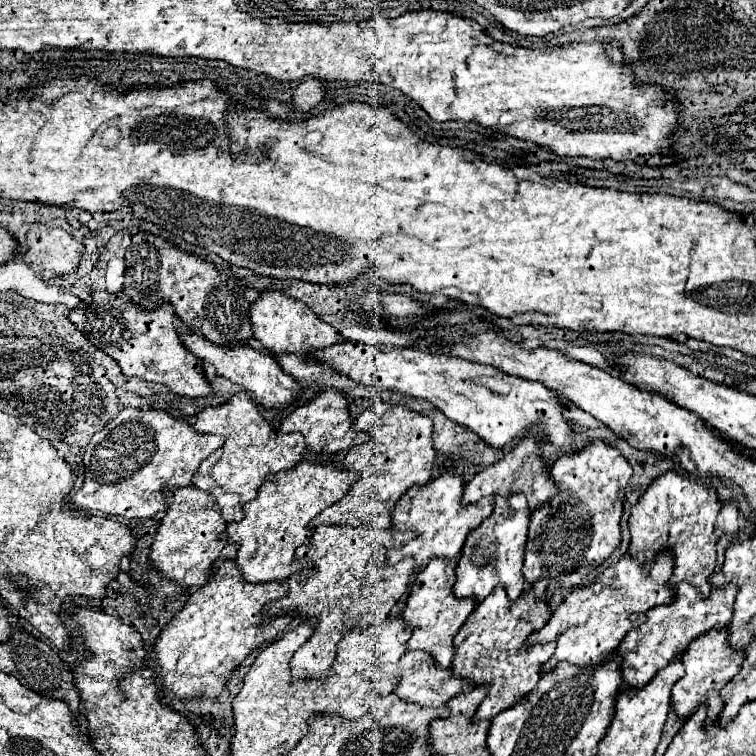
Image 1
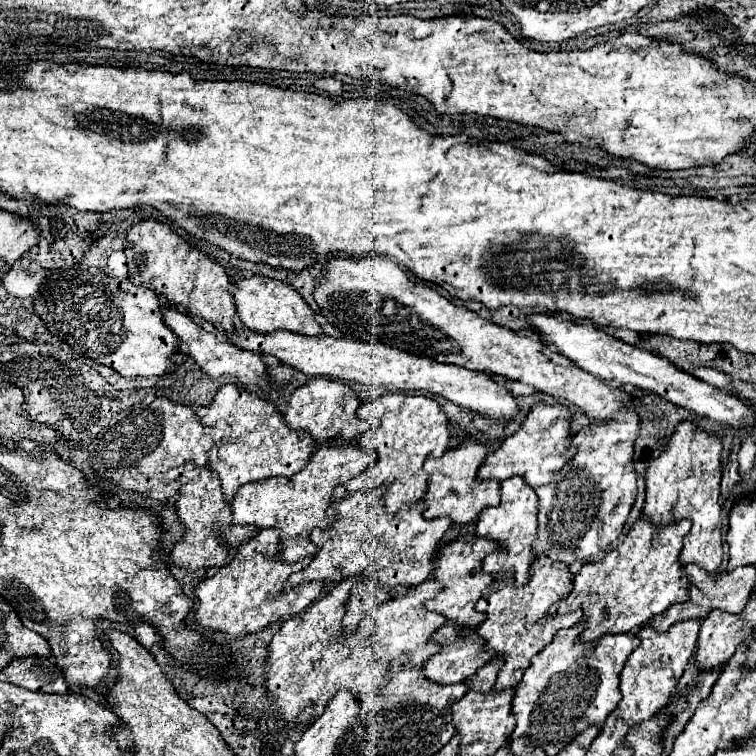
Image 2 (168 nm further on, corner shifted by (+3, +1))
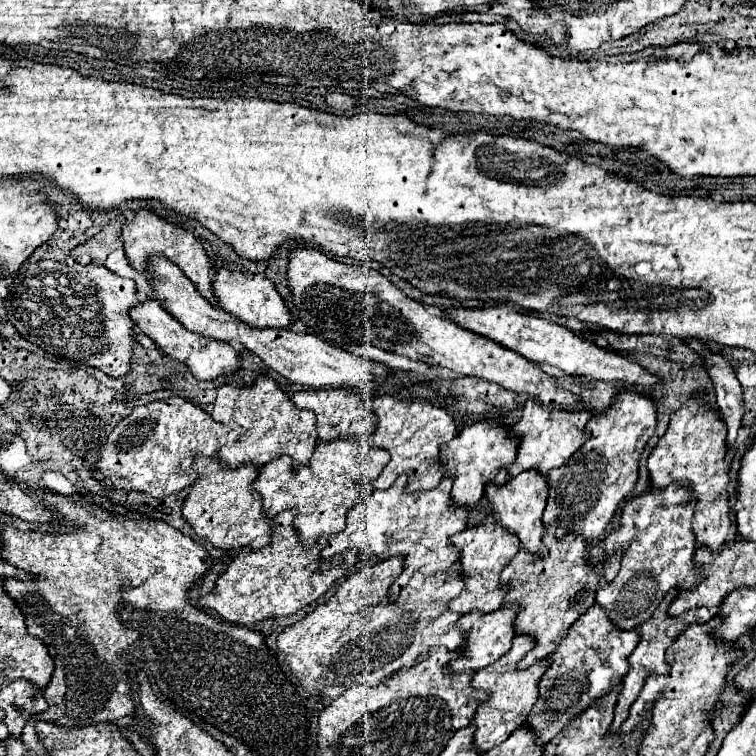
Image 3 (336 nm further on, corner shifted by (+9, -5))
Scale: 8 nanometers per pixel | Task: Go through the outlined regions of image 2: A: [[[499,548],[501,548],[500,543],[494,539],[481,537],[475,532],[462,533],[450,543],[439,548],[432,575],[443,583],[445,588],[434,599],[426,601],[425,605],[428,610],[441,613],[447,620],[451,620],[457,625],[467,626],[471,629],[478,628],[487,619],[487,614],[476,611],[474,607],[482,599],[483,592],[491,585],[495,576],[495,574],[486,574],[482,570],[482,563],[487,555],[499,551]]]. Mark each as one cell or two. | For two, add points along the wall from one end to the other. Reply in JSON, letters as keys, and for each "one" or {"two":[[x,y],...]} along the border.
{"A":"one"}

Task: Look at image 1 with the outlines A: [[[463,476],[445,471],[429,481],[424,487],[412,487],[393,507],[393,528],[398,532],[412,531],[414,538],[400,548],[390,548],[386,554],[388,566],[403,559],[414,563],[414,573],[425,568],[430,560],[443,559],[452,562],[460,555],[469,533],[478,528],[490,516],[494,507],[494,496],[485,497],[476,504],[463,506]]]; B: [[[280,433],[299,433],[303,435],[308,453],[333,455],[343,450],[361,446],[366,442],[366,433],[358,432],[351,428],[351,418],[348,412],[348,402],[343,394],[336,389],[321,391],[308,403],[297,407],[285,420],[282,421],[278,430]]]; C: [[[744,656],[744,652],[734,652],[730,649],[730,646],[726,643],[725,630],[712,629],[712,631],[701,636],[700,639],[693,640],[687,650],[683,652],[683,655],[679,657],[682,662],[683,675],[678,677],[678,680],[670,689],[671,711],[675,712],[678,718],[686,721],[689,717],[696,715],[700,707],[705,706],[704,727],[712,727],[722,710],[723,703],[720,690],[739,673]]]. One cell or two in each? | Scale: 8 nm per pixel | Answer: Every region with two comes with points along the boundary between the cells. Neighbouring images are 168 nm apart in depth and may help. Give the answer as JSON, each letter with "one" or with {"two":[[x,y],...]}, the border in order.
{"A":"one","B":"one","C":"one"}

